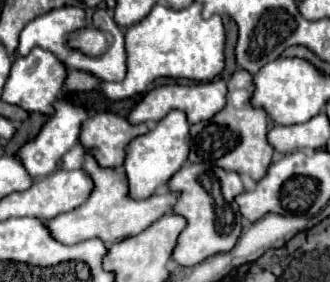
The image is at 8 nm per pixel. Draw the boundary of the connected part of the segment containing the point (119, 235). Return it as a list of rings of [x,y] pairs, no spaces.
[[[88,152],[84,158],[84,170],[88,172],[88,176],[94,182],[94,188],[92,188],[90,196],[86,198],[86,202],[76,206],[74,210],[58,214],[56,218],[46,222],[46,228],[50,230],[52,238],[56,238],[62,244],[76,244],[82,240],[100,238],[106,246],[110,246],[114,242],[120,242],[124,238],[140,234],[150,224],[154,224],[160,216],[170,212],[172,206],[176,204],[176,194],[172,194],[172,192],[160,192],[160,194],[154,194],[146,200],[132,200],[128,196],[126,174],[122,170],[100,168],[98,162]]]

